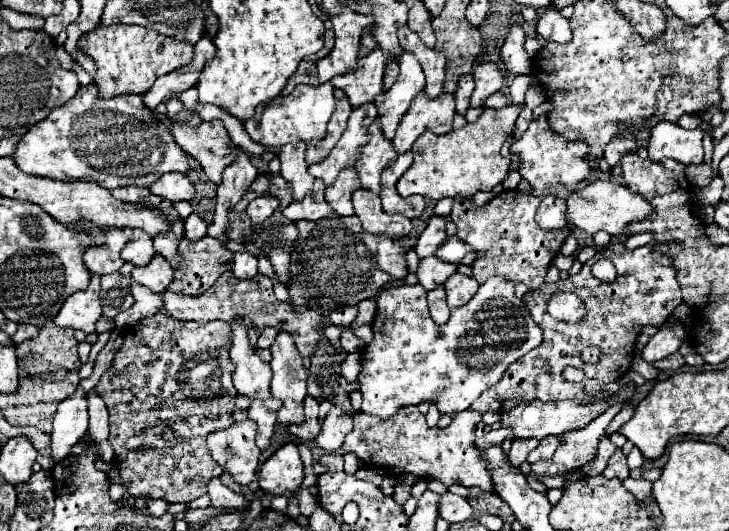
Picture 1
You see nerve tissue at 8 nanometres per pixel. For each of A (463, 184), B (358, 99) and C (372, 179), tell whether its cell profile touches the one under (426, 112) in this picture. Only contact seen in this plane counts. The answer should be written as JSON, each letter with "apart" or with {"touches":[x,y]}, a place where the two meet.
{"A":{"touches":[431,132]},"B":"apart","C":{"touches":[393,148]}}

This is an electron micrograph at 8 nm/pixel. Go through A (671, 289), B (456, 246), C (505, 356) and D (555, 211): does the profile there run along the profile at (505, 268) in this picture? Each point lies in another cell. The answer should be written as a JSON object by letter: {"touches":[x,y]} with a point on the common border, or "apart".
{"A":{"touches":[537,288]},"B":{"touches":[470,245]},"C":{"touches":[501,276]},"D":{"touches":[539,225]}}

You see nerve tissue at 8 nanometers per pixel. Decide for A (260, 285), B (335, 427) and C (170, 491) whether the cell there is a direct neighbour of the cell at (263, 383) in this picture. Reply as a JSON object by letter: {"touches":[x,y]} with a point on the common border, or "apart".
{"A":{"touches":[246,332]},"B":"apart","C":{"touches":[232,360]}}

